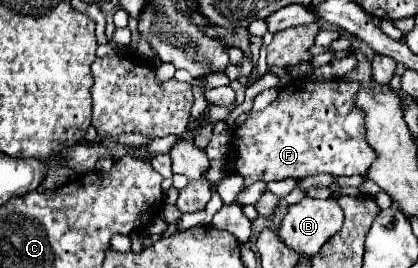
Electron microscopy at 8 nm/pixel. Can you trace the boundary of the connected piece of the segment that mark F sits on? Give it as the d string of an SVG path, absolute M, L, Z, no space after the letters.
M342 79L332 81L296 81L280 89L278 99L272 101L264 111L252 111L248 119L232 129L230 139L230 159L234 161L234 173L244 177L244 187L256 181L280 181L286 177L304 179L310 175L326 173L326 175L362 175L370 169L376 155L372 155L372 147L366 143L364 133L364 113L354 105L354 97L358 93L358 83L346 83Z

